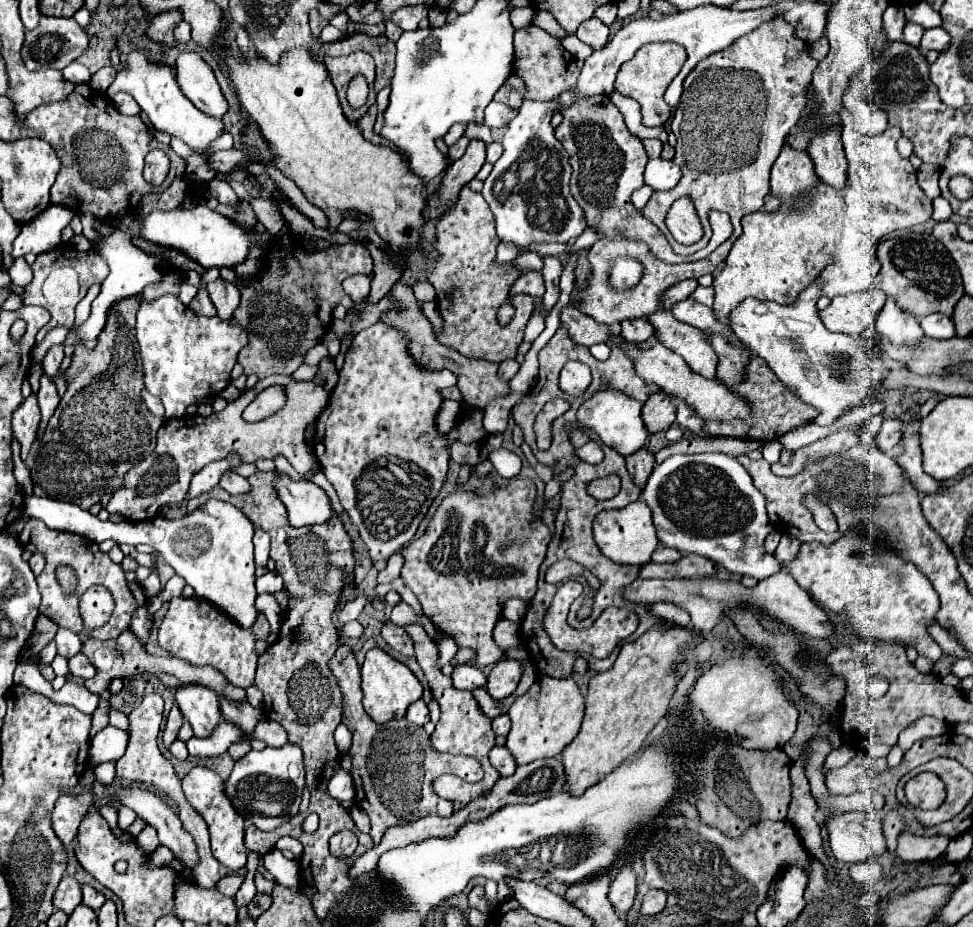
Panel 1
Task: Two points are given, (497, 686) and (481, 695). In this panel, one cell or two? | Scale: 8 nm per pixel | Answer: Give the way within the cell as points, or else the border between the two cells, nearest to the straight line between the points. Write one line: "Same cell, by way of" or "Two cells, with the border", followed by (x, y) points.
Two cells, with the border (485, 687), (488, 691), (488, 694), (490, 694), (490, 696), (494, 700), (503, 700), (504, 698), (510, 696)

